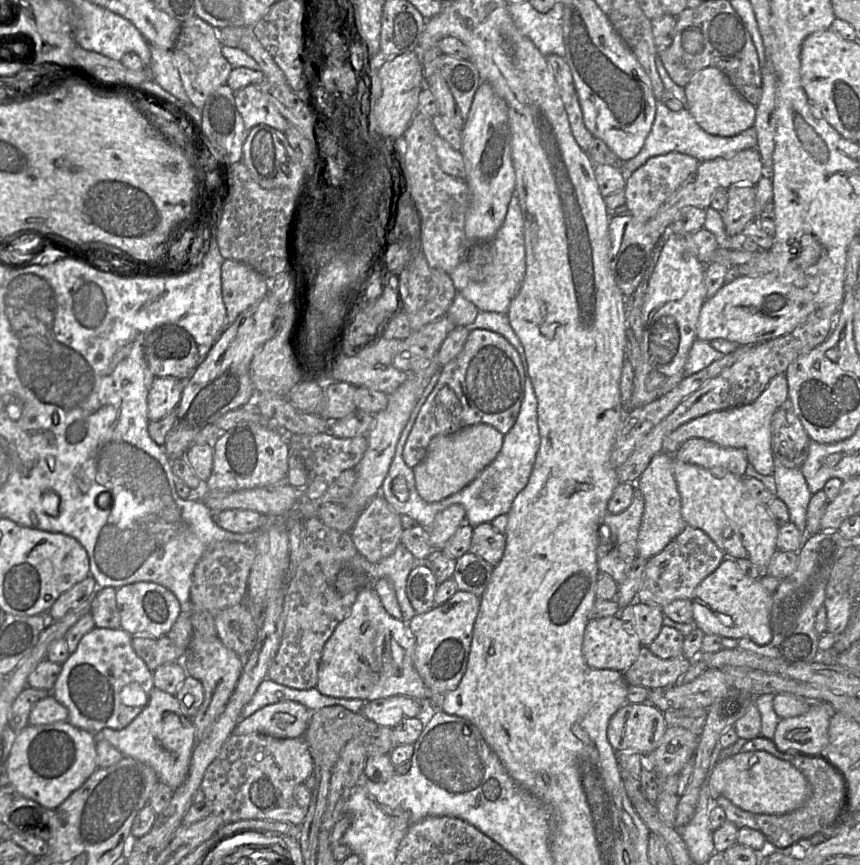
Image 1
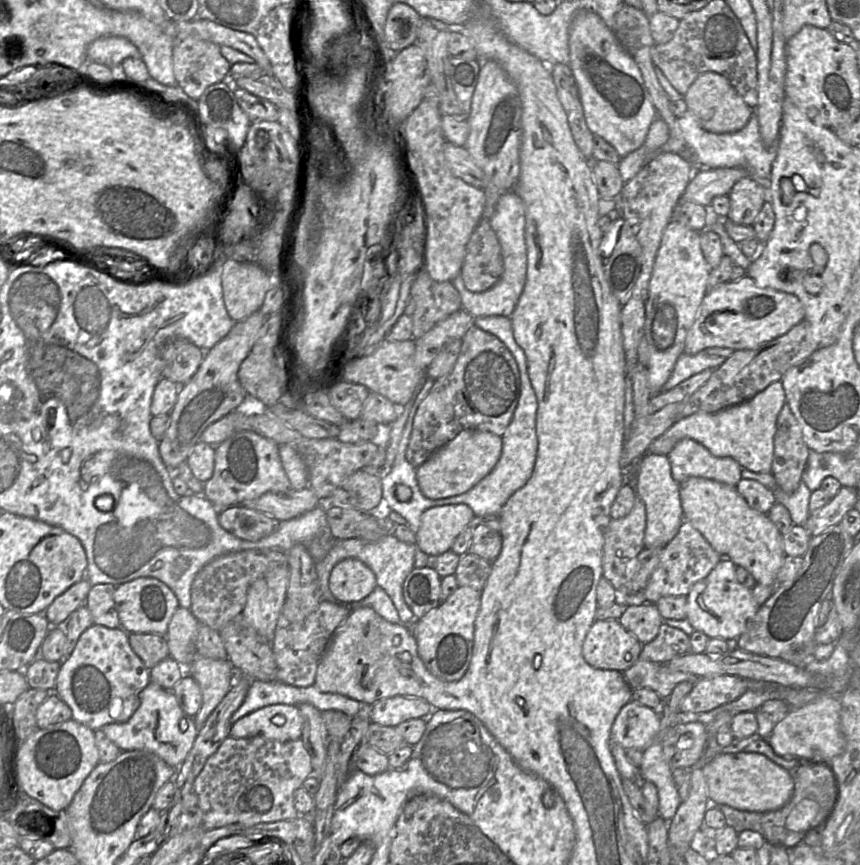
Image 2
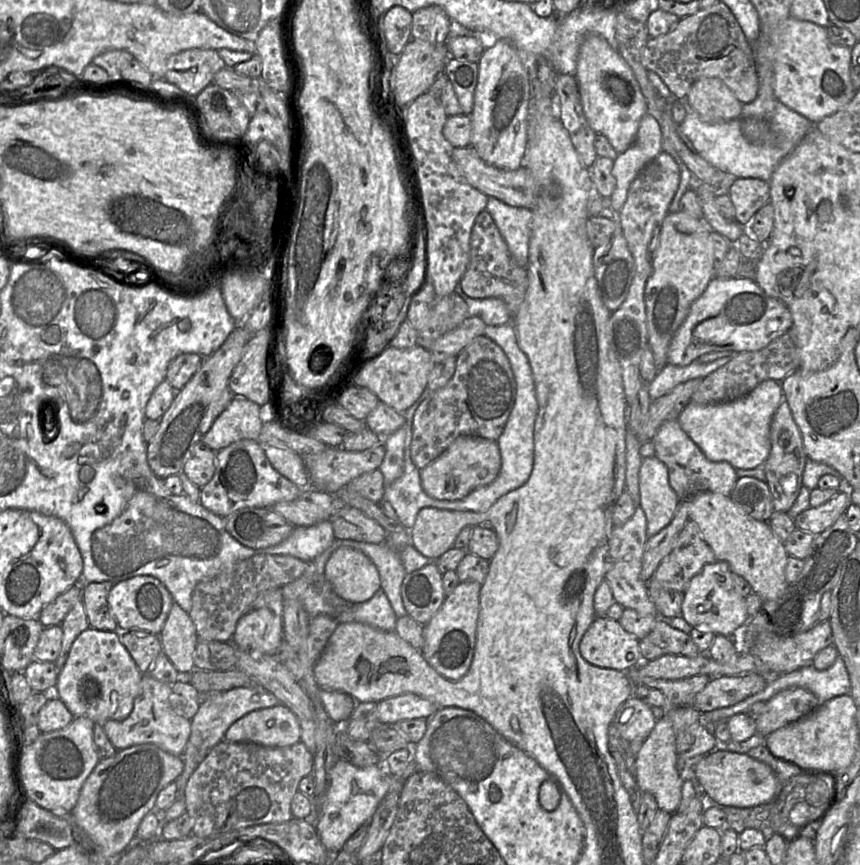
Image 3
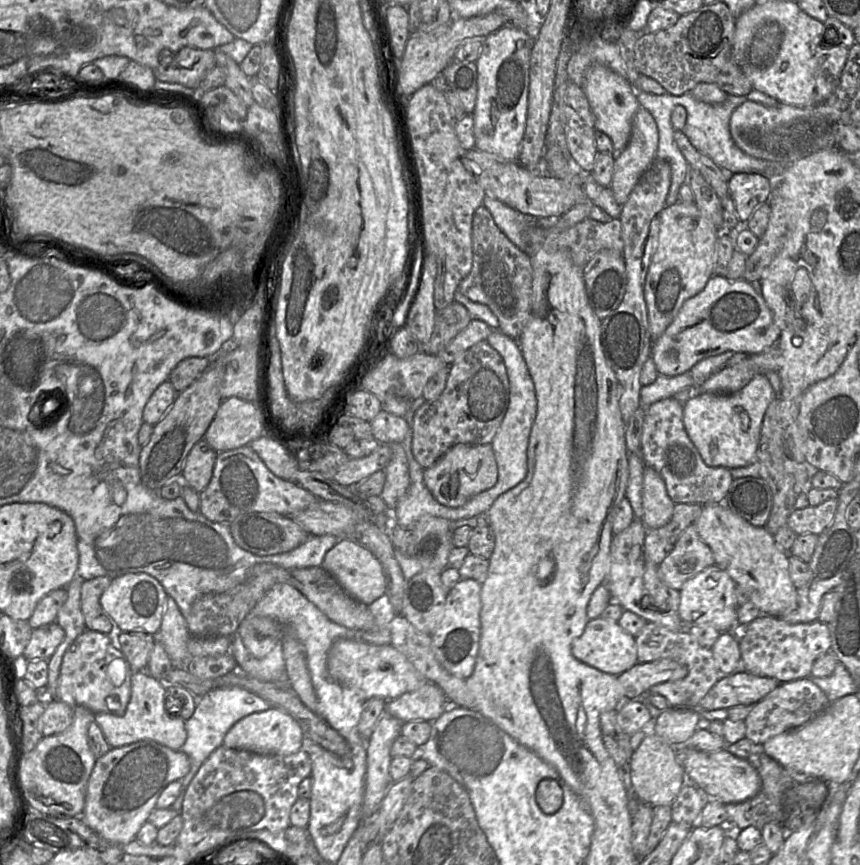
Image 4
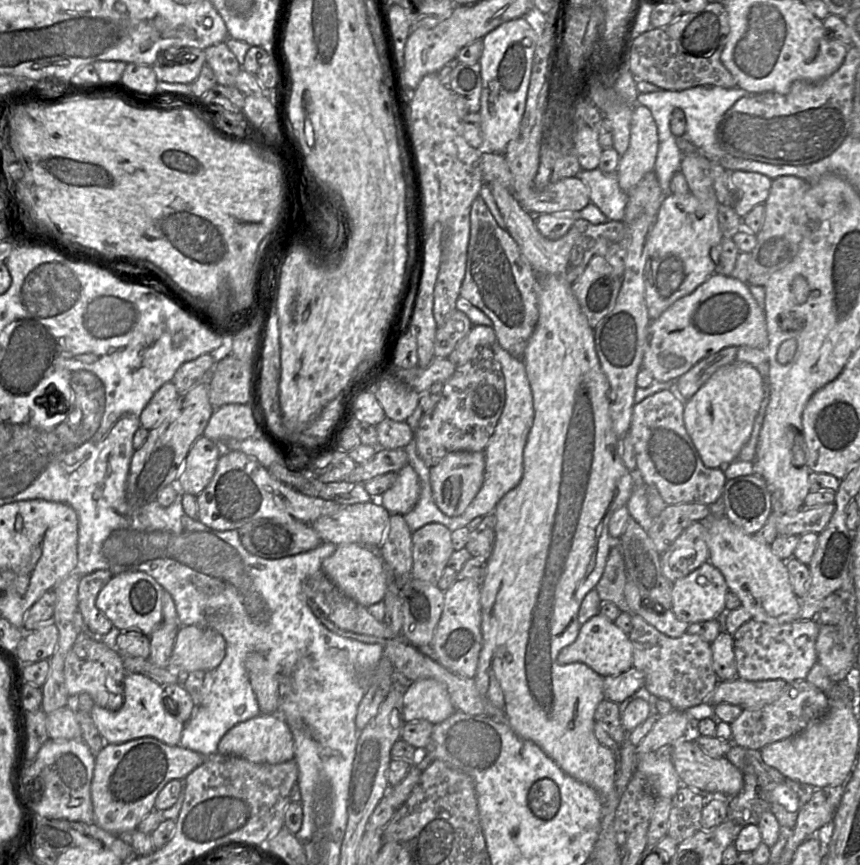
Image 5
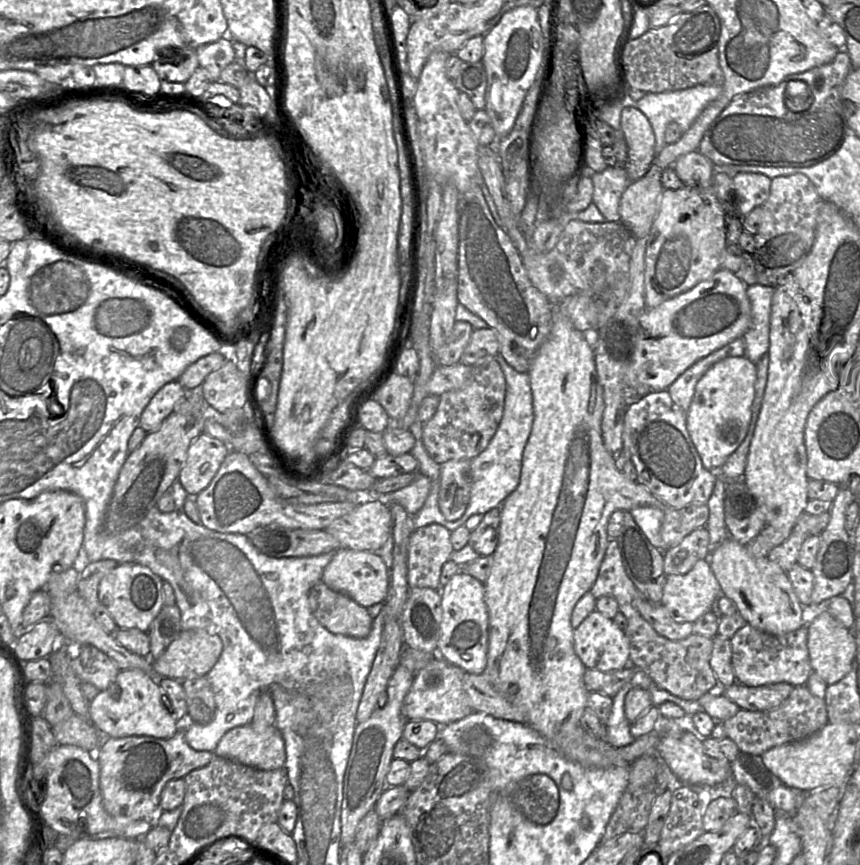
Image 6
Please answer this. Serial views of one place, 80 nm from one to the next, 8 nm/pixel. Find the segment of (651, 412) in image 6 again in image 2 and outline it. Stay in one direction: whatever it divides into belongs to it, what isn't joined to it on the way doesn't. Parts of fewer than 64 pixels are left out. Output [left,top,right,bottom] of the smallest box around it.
[667,438,742,487]

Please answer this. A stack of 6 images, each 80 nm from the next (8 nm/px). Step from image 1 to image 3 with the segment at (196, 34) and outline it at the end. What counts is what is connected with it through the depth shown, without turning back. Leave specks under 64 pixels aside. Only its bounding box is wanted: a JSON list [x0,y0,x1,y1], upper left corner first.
[164,49,226,96]

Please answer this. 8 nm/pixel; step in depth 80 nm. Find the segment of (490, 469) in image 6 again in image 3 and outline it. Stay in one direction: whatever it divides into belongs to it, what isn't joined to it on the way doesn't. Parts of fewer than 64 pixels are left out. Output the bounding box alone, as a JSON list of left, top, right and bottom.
[437,323,538,513]

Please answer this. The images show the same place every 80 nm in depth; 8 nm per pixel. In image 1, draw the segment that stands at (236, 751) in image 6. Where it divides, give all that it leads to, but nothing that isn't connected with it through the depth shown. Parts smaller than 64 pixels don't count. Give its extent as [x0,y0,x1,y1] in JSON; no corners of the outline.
[234,701,311,738]

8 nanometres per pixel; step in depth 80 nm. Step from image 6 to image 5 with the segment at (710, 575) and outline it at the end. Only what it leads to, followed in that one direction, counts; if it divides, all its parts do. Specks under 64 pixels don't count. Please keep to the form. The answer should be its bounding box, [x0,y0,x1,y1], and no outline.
[672,562,728,624]

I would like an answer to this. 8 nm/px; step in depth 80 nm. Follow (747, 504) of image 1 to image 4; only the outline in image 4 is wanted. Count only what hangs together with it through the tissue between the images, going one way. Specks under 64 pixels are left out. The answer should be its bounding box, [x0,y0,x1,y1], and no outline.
[695,503,797,617]

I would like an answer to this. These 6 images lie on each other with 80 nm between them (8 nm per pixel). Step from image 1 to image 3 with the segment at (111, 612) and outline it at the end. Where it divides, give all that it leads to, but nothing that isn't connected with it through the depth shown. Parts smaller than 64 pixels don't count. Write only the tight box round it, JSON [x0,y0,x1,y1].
[81,581,117,631]

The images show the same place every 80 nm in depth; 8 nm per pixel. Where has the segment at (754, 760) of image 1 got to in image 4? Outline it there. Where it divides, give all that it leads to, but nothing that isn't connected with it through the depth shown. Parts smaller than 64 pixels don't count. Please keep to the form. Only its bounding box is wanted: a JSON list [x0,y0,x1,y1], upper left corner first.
[678,749,762,804]

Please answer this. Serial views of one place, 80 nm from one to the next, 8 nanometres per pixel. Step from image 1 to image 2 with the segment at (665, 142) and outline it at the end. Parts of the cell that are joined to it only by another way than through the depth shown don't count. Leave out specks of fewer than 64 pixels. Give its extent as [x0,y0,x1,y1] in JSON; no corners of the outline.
[659,109,776,193]

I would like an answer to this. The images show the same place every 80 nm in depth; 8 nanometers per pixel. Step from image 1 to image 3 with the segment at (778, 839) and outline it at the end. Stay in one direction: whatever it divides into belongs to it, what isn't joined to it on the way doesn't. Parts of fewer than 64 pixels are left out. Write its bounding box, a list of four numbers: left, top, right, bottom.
[721,745,832,842]

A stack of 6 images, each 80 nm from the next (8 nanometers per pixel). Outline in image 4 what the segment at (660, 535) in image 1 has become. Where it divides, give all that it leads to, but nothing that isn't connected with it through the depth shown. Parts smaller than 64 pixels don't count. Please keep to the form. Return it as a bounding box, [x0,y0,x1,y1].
[642,465,675,530]

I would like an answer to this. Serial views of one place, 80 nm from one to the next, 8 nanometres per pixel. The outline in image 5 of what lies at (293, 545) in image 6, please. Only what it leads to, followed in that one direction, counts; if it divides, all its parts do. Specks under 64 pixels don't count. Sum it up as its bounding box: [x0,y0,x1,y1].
[237,518,323,559]

